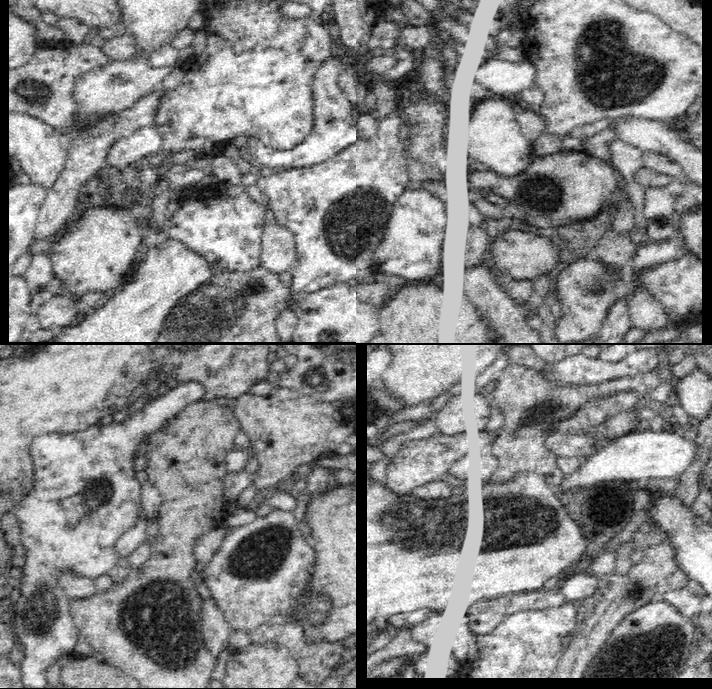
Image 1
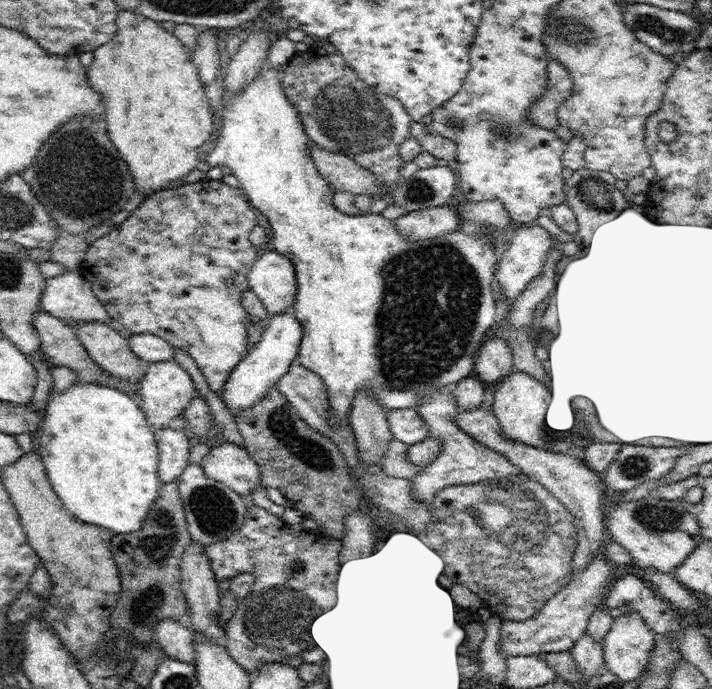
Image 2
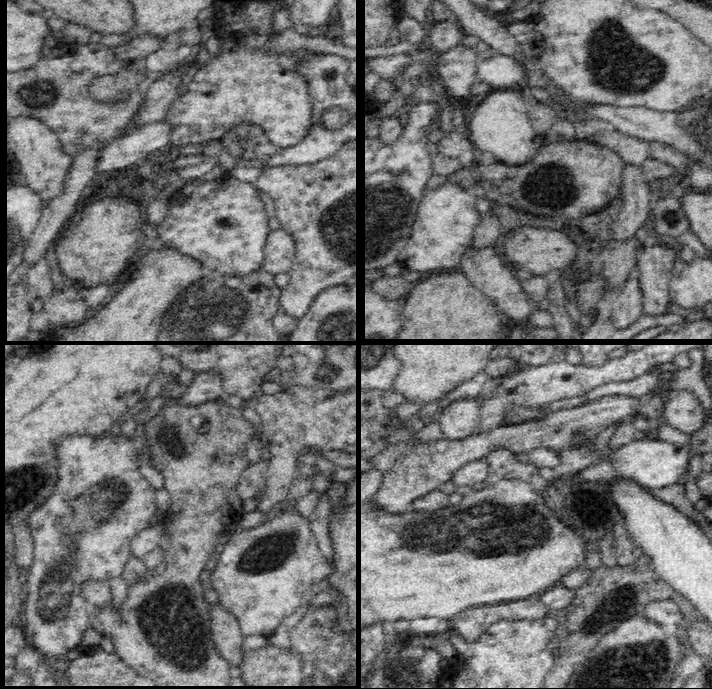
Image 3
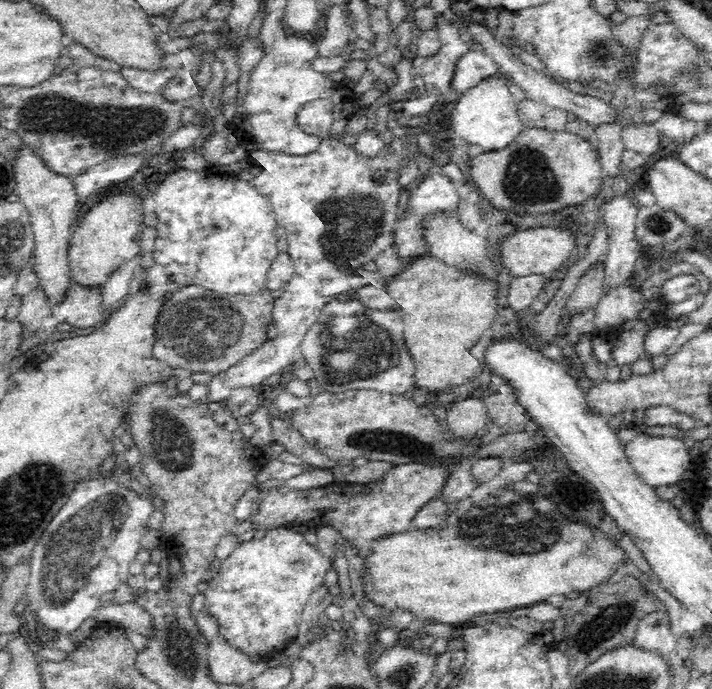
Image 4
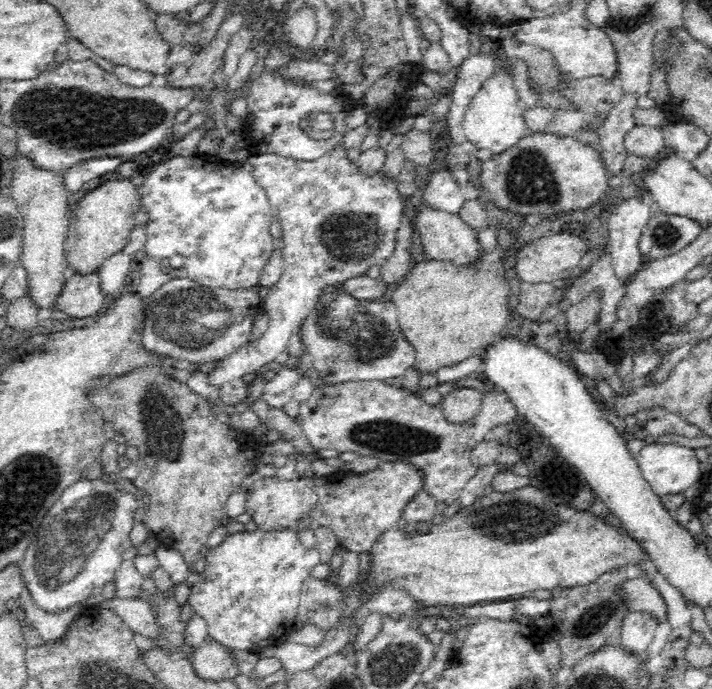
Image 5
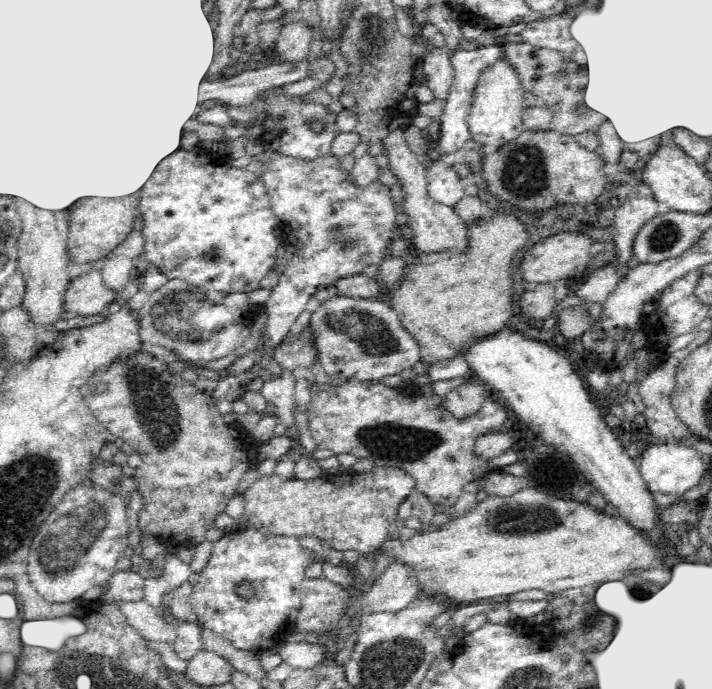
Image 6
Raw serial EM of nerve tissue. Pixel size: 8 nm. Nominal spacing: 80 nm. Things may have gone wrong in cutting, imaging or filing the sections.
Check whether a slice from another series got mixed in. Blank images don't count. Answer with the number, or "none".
2

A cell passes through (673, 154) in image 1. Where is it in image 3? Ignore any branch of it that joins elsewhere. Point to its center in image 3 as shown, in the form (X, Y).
(649, 126)

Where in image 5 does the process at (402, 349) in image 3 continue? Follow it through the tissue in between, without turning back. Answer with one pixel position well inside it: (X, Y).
(447, 314)

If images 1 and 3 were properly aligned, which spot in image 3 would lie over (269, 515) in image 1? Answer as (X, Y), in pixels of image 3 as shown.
(283, 514)

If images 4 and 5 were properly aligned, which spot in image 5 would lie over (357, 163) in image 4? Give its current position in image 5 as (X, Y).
(364, 171)

